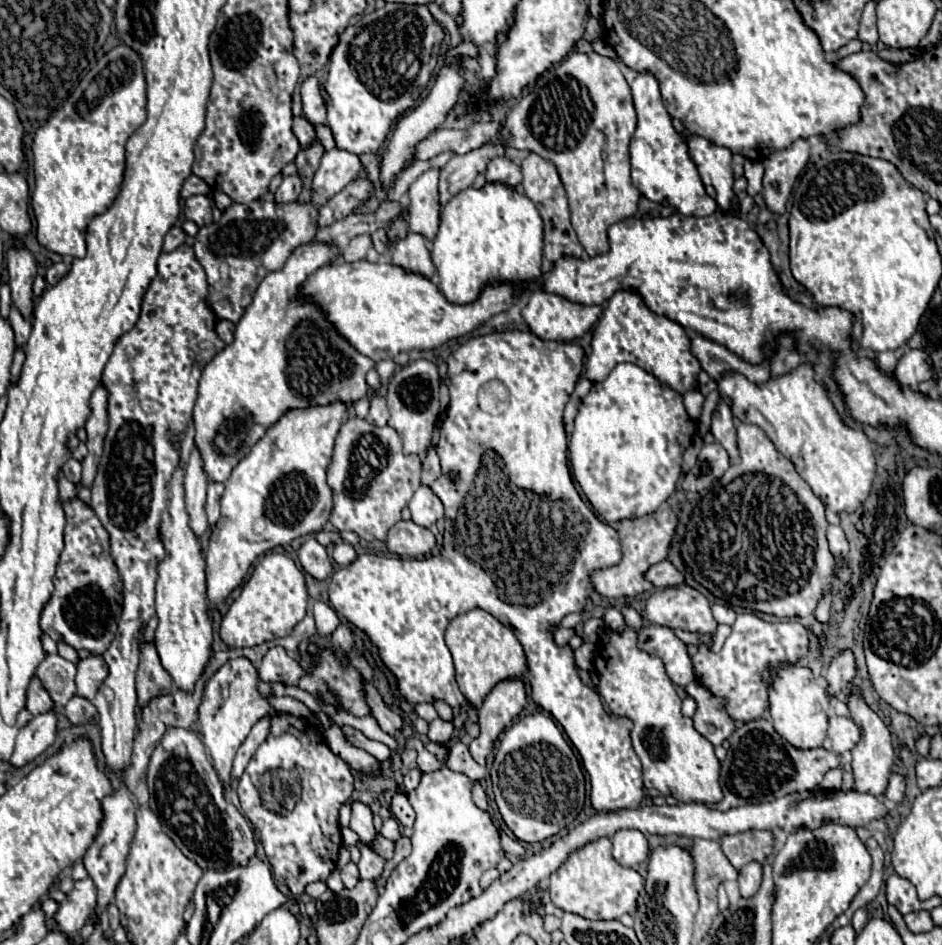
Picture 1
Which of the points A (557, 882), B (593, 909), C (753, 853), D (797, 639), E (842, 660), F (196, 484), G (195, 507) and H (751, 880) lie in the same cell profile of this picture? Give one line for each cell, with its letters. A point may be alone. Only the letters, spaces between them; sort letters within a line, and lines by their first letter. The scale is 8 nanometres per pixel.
A B
C
D
E
F G
H

